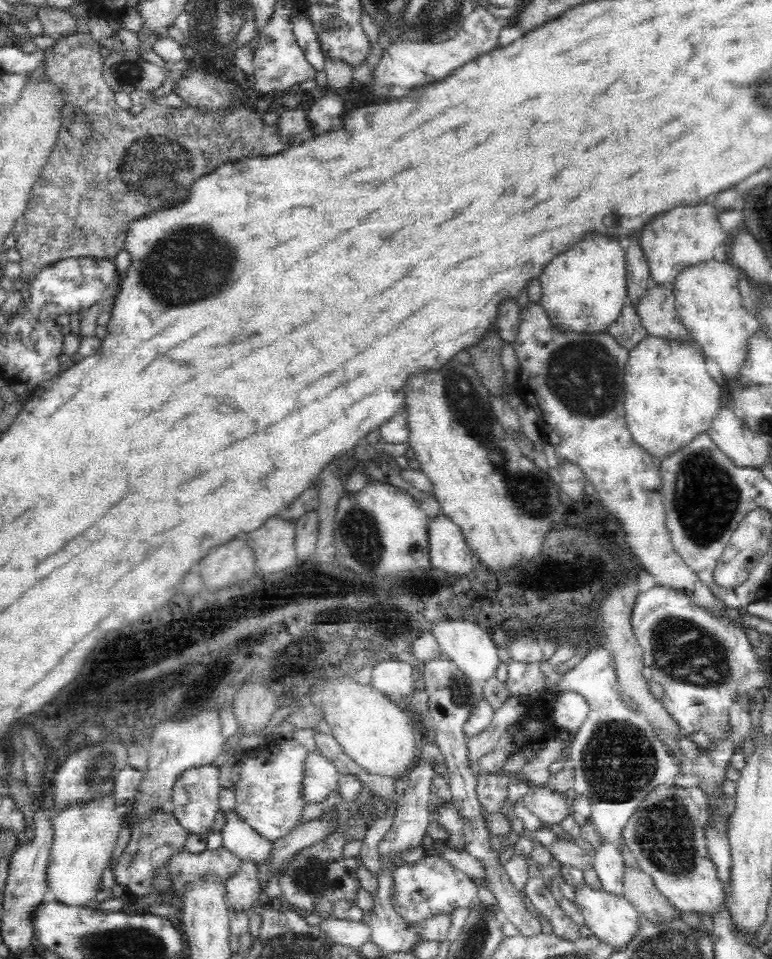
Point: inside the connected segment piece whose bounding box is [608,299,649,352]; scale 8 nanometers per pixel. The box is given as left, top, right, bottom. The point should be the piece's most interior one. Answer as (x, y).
(628, 331)

